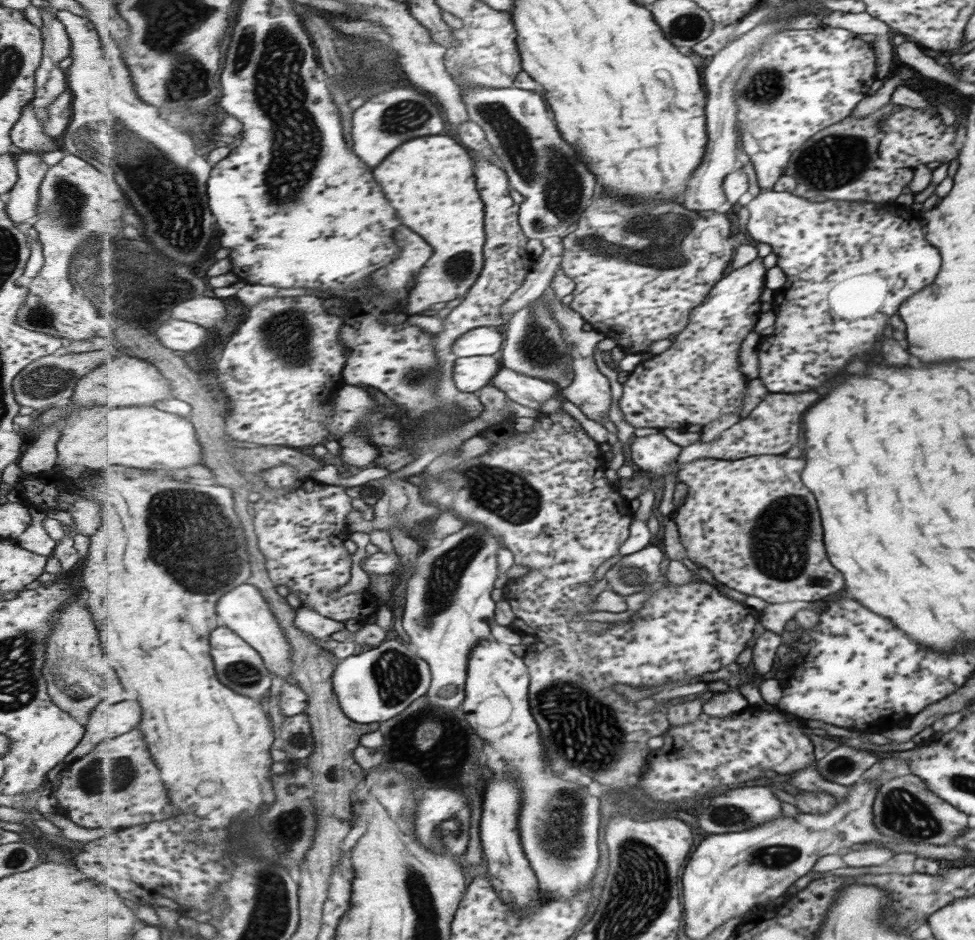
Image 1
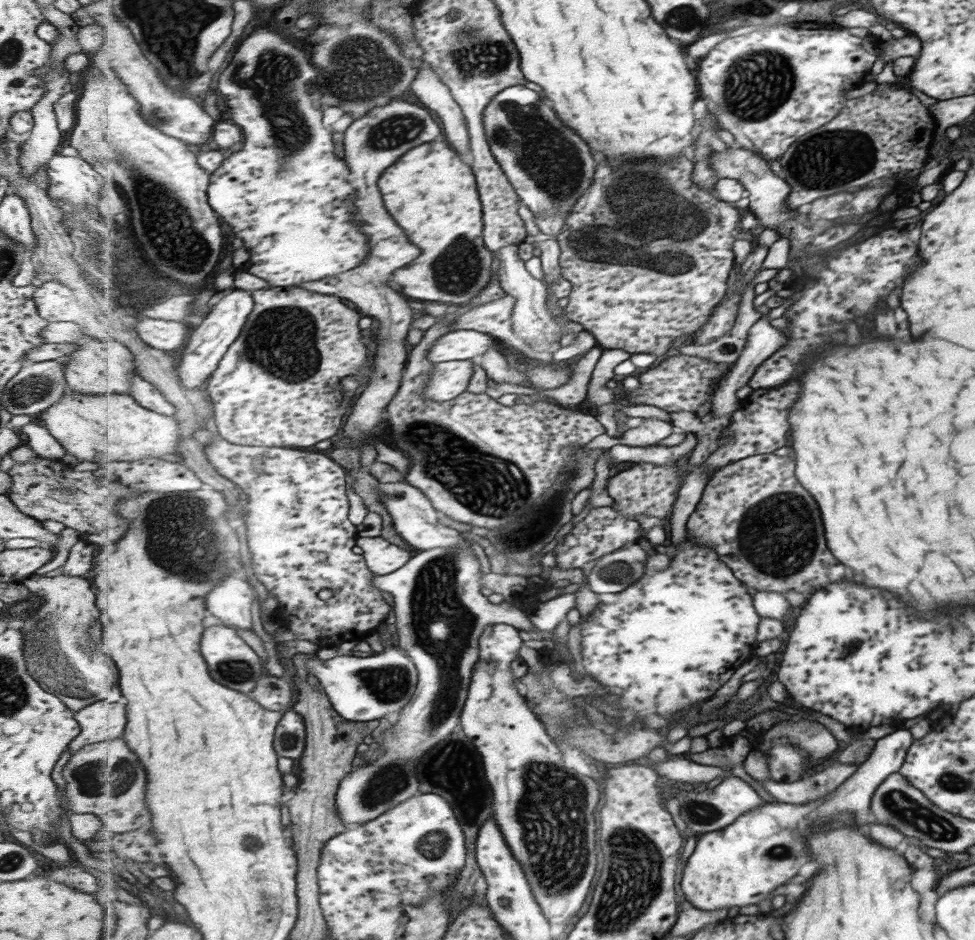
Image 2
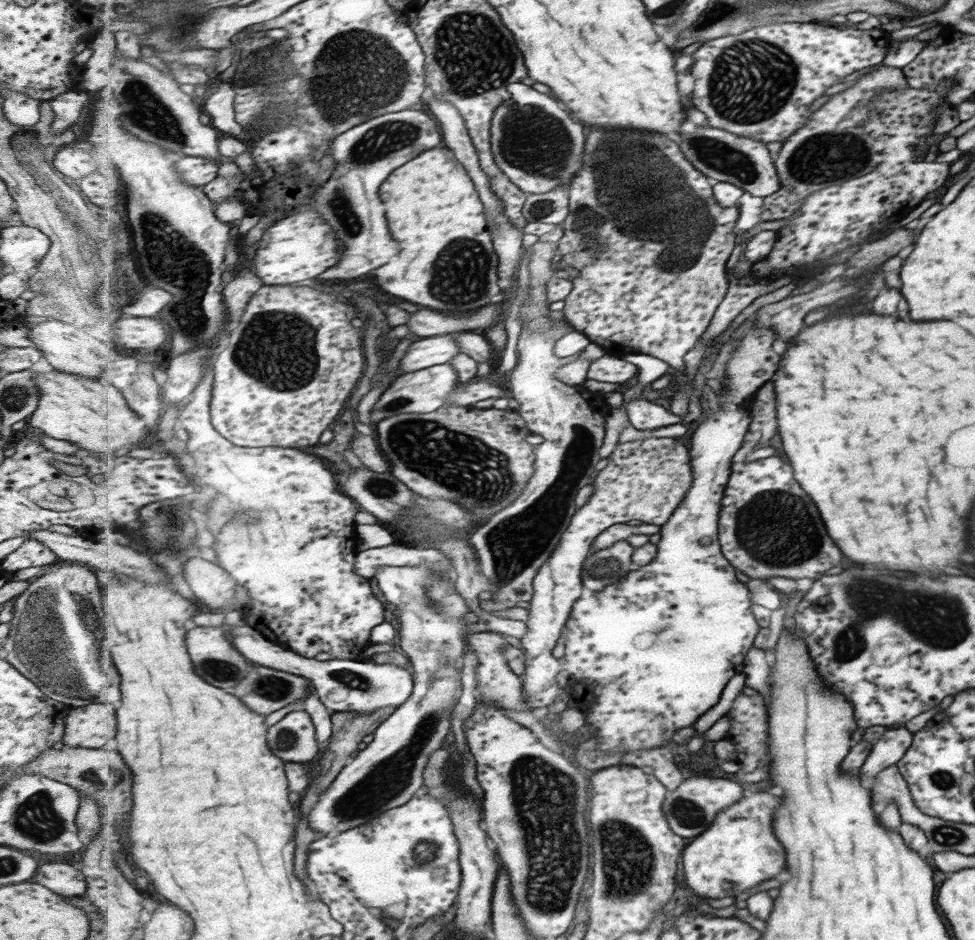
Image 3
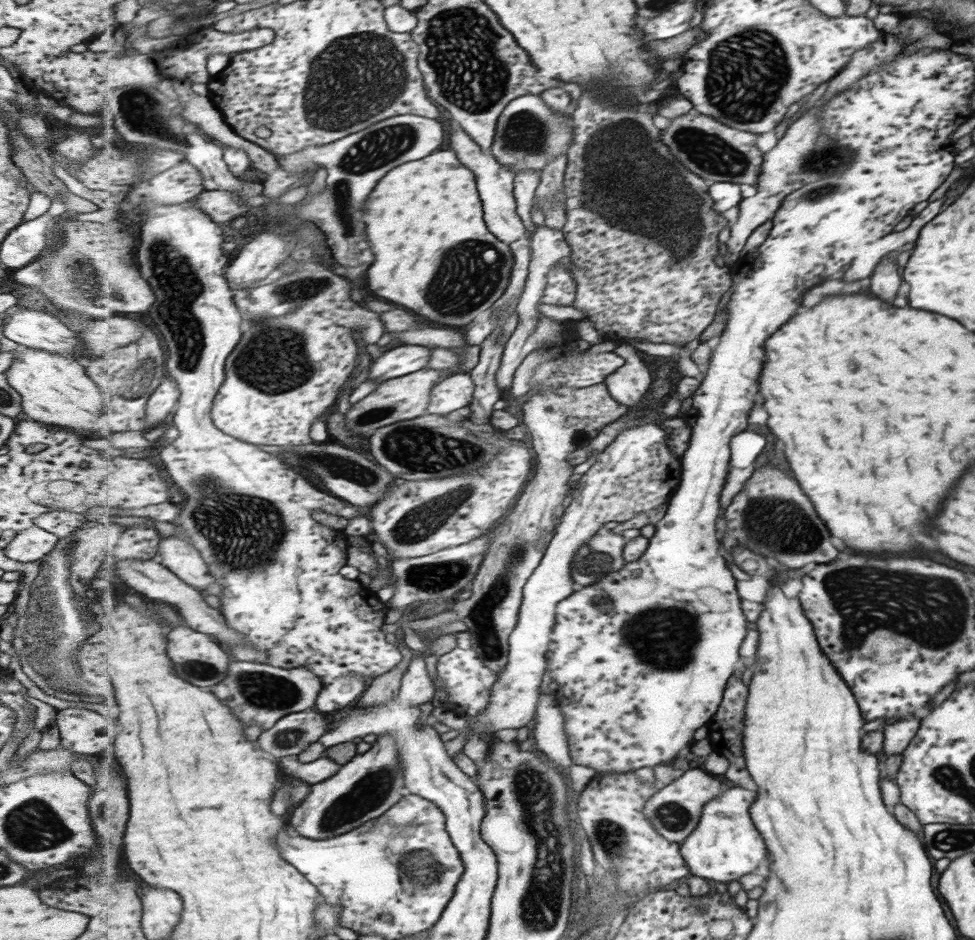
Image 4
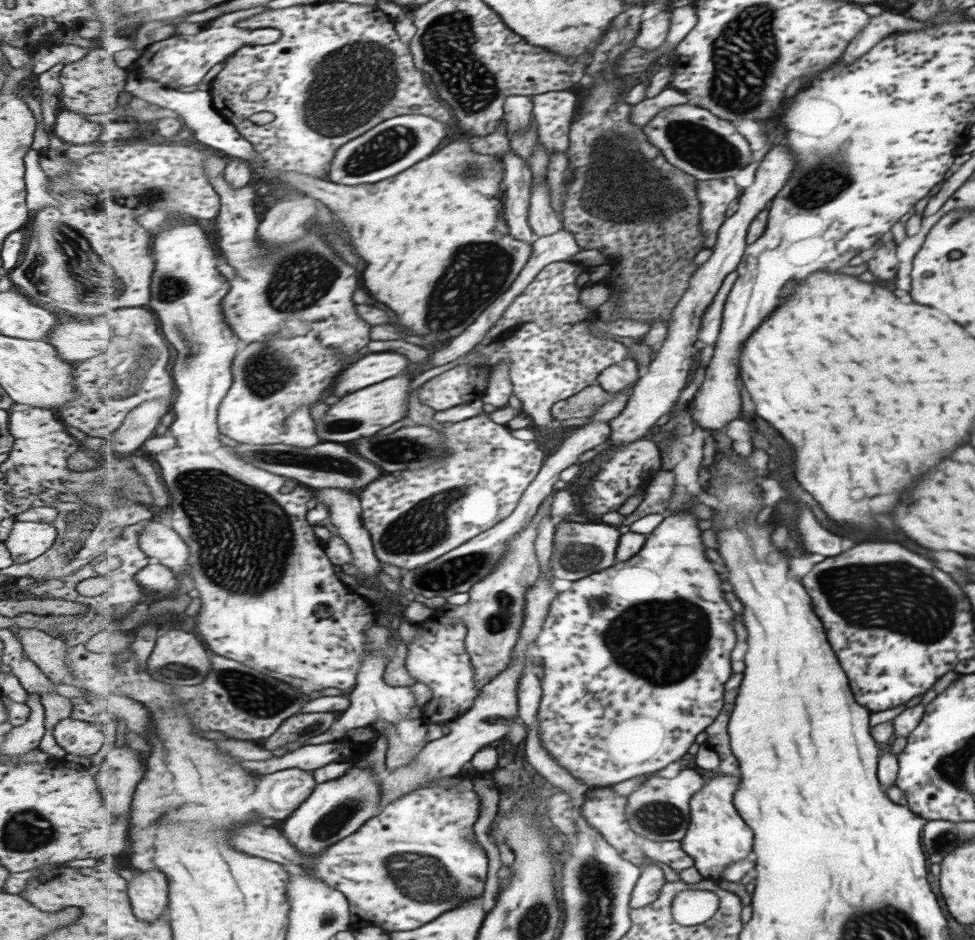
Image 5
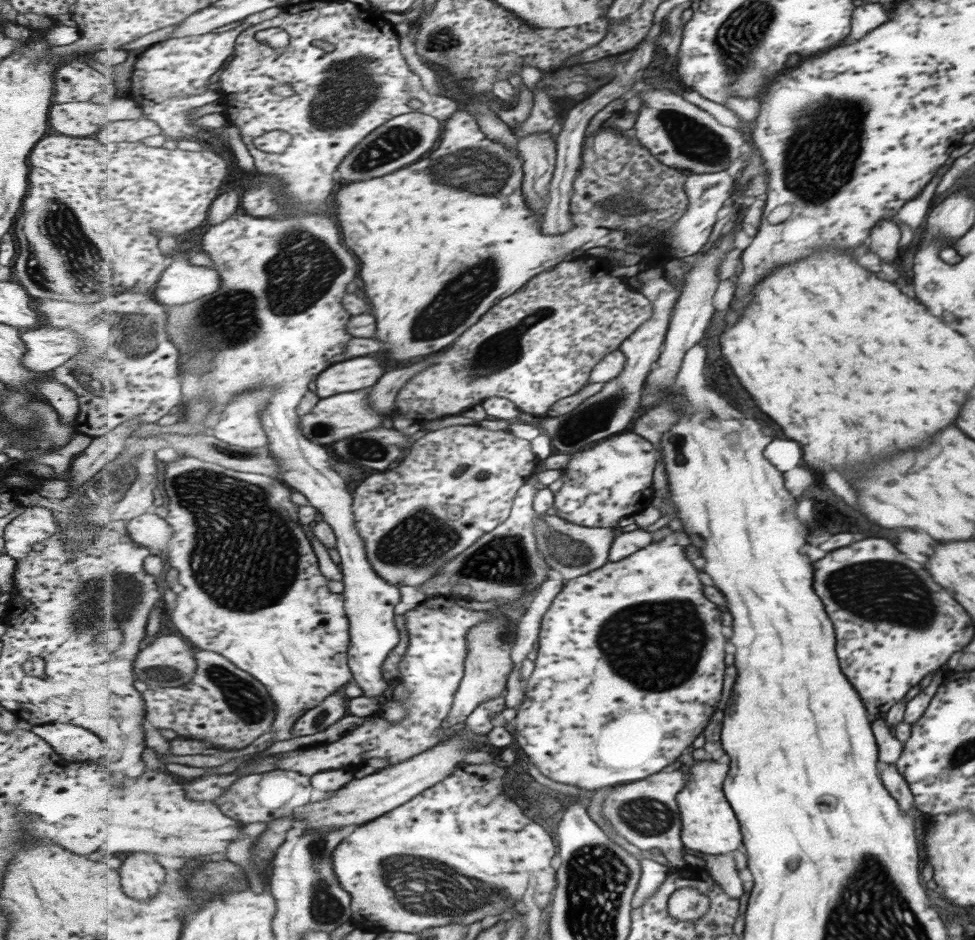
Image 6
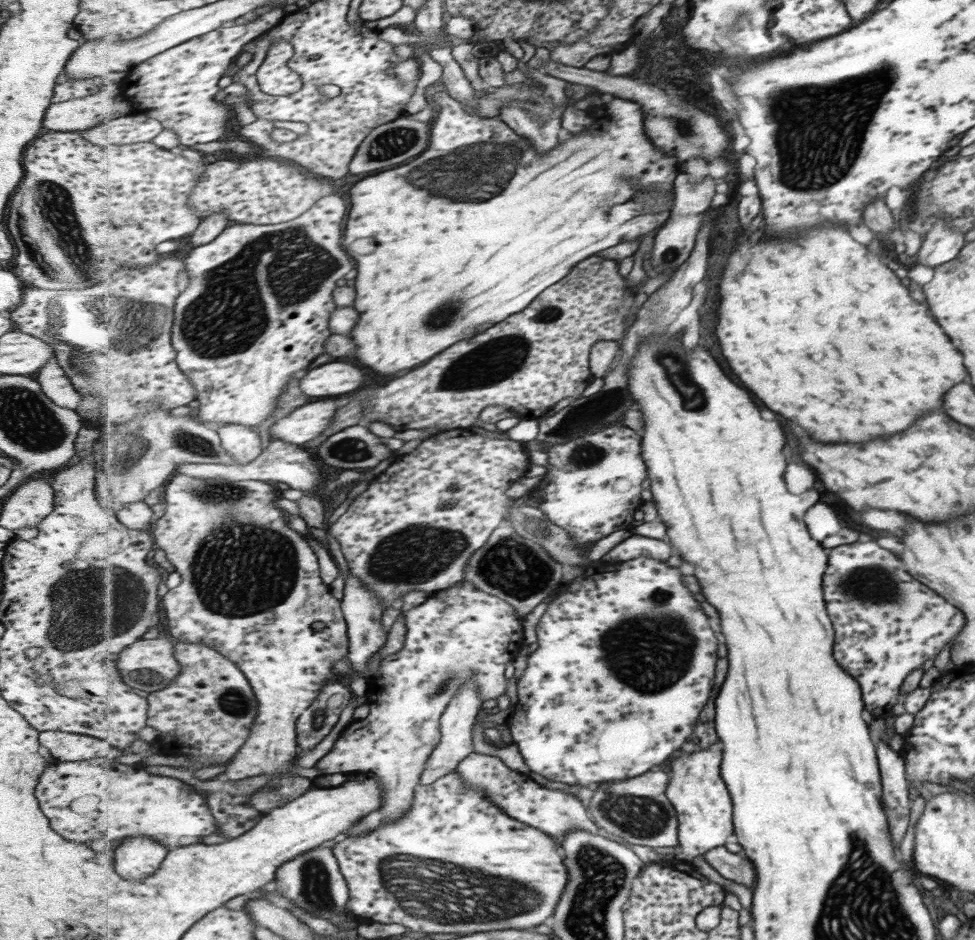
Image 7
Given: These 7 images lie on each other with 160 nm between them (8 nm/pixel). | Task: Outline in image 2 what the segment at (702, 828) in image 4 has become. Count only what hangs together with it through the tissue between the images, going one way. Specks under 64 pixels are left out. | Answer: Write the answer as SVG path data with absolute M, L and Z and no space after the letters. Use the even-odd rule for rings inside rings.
M895 730L877 740L869 753L869 756L855 769L855 772L848 776L839 786L821 799L803 804L787 804L779 801L765 803L754 811L746 812L740 816L731 826L698 835L694 853L688 858L686 866L681 875L682 896L695 908L701 910L718 911L722 908L733 908L733 906L749 906L759 904L771 890L787 882L787 878L795 876L797 870L812 860L807 850L805 837L812 828L816 828L820 822L828 822L834 814L850 814L852 822L857 828L867 824L867 811L870 810L870 799L874 792L881 786L883 780L894 772L905 762L909 744L911 744L909 730Z

